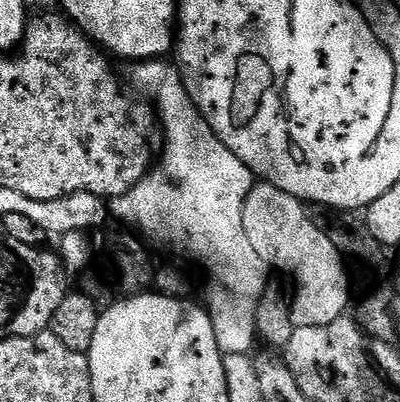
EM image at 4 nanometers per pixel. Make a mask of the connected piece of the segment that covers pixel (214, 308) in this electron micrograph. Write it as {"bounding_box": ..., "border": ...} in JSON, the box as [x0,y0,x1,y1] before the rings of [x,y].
{"bounding_box":[112,58,268,356],"border":[[[161,58],[147,59],[131,66],[134,68],[130,71],[129,86],[152,104],[160,120],[160,135],[164,142],[160,147],[160,158],[150,174],[145,175],[131,191],[113,200],[112,215],[130,227],[139,227],[147,240],[155,239],[156,242],[187,255],[192,262],[199,263],[206,270],[210,288],[206,291],[204,303],[210,313],[212,329],[216,329],[216,341],[223,356],[250,355],[255,350],[254,343],[256,344],[257,309],[268,291],[268,266],[260,259],[256,250],[252,249],[242,224],[244,201],[256,186],[256,176],[253,171],[248,170],[244,161],[240,161],[240,157],[236,157],[236,153],[232,153],[232,149],[228,149],[228,145],[224,145],[224,141],[220,141],[220,137],[216,137],[200,109],[196,109],[177,66],[173,62],[166,62],[170,61],[163,61]]]}

